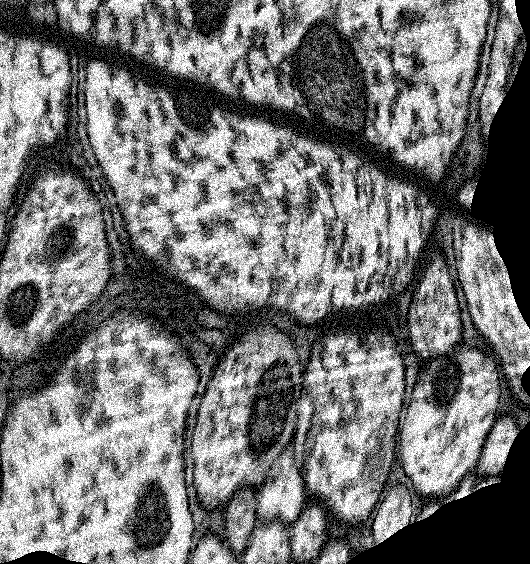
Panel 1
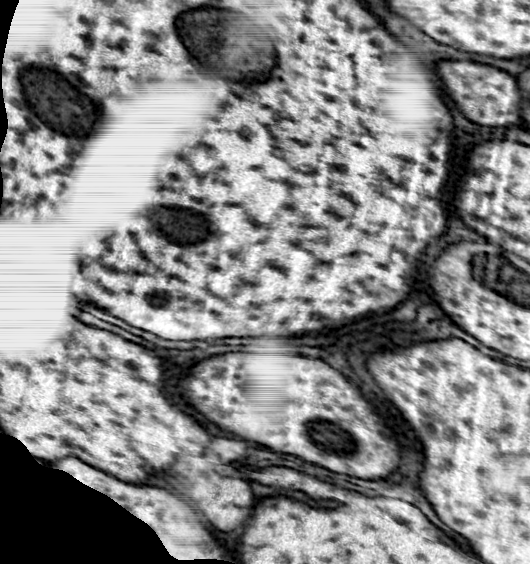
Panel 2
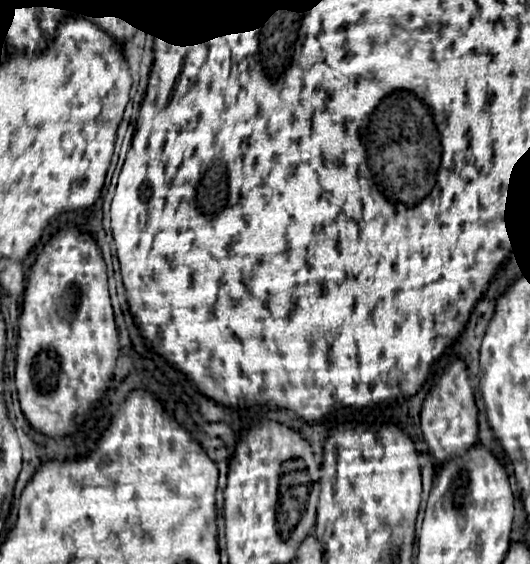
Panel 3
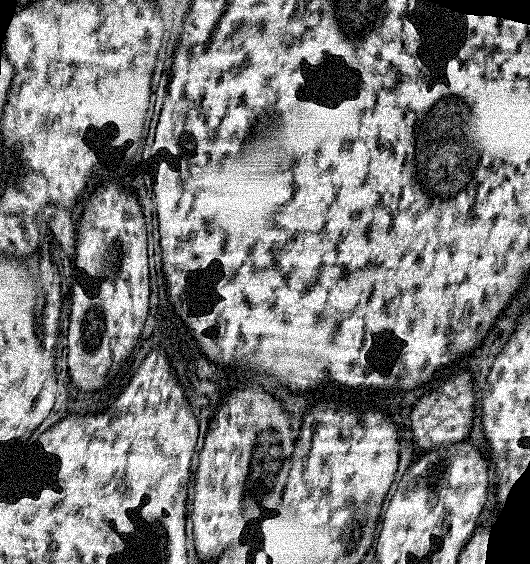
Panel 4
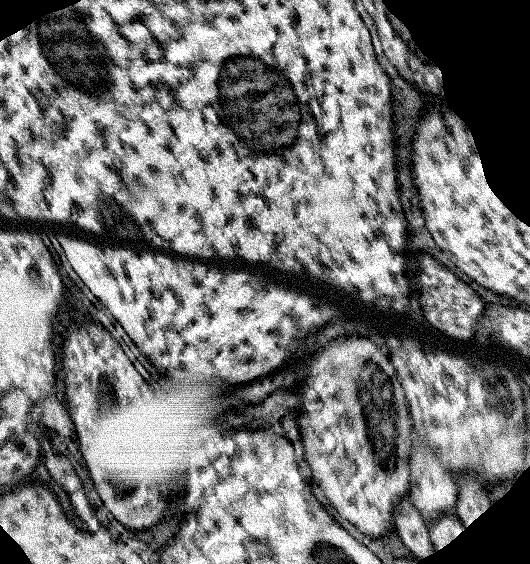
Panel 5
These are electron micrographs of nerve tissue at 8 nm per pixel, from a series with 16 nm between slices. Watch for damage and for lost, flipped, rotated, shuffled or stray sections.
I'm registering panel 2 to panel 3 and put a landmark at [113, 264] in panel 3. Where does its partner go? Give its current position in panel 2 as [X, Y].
[233, 344]

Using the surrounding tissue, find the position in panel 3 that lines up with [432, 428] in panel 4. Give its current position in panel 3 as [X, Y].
[443, 436]

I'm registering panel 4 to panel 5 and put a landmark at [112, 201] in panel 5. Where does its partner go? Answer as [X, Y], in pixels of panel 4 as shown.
[277, 119]

